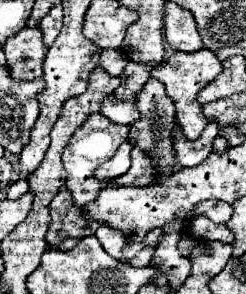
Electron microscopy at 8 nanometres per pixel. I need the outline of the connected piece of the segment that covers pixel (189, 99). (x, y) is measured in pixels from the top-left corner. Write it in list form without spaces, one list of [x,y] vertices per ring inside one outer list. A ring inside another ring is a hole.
[[[199,50],[199,52],[175,52],[169,60],[161,62],[155,72],[151,72],[153,78],[161,80],[167,88],[167,96],[173,98],[175,102],[175,112],[177,112],[177,122],[181,126],[181,132],[189,138],[195,140],[203,128],[207,126],[207,118],[201,112],[201,104],[197,102],[197,94],[199,90],[203,90],[209,82],[213,82],[217,76],[221,74],[221,62],[219,58],[211,52],[211,50]]]

